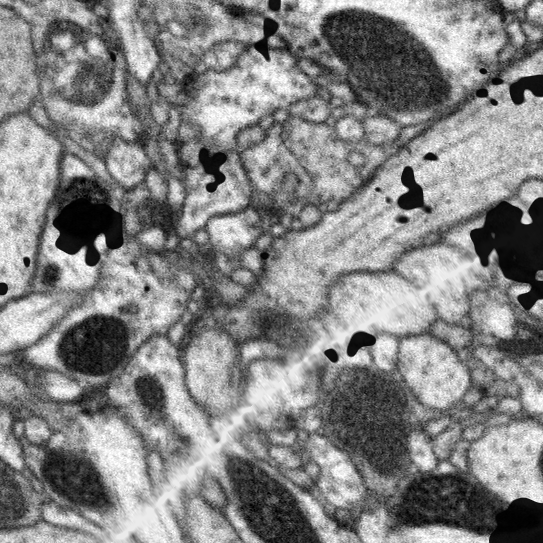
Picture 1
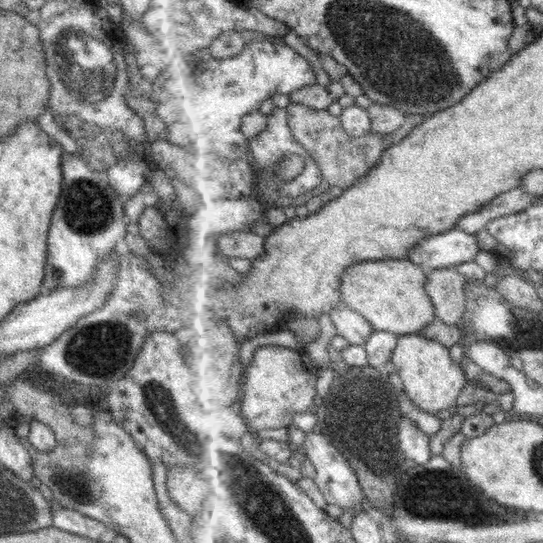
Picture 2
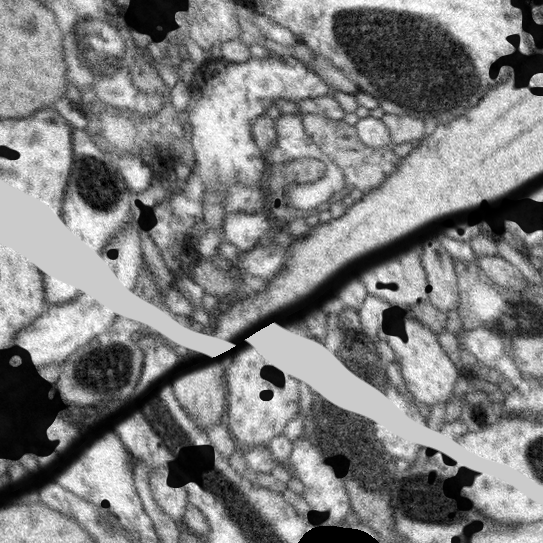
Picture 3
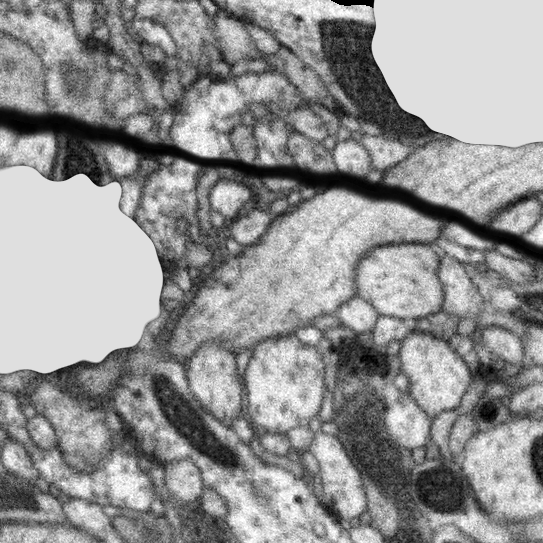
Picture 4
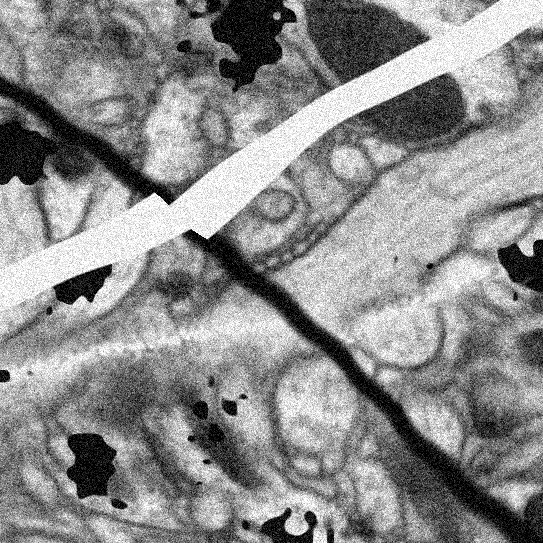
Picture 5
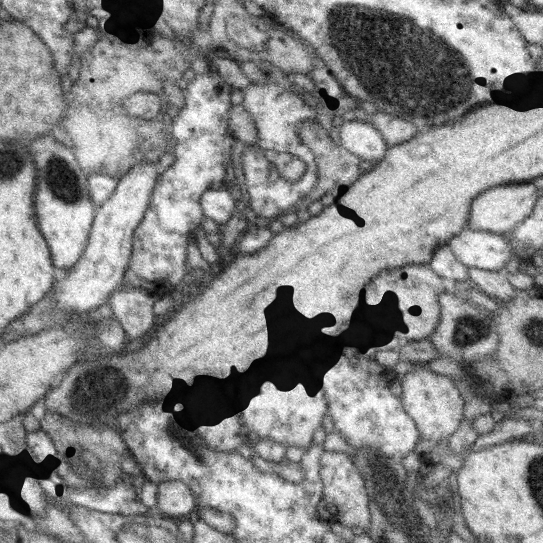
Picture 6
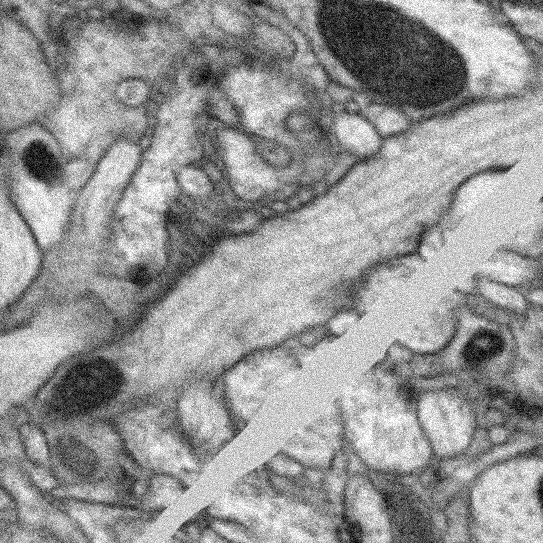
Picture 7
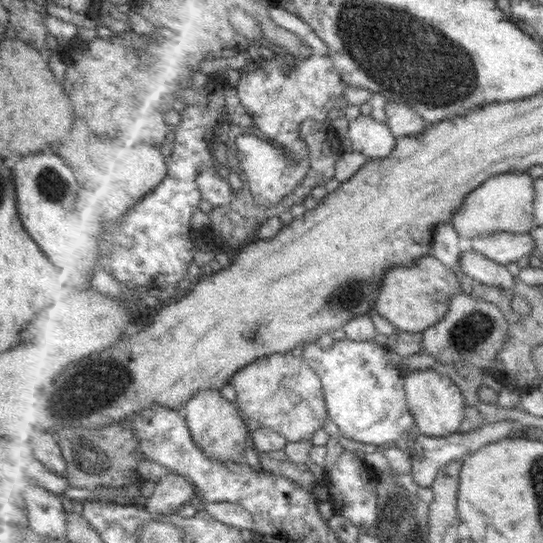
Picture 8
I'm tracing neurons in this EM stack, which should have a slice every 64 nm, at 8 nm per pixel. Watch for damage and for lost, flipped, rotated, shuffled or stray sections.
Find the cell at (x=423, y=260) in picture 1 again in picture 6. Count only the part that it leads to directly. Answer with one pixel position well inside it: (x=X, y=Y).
(x=487, y=252)

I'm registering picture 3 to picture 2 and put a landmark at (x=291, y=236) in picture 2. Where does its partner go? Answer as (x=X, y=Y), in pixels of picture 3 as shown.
(x=317, y=246)

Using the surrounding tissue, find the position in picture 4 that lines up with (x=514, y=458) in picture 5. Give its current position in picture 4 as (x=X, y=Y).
(x=518, y=402)

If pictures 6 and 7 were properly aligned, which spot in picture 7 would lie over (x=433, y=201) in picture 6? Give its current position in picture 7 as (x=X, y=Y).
(x=422, y=191)

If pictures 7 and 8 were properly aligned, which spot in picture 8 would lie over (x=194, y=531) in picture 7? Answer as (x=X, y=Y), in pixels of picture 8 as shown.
(x=189, y=515)

